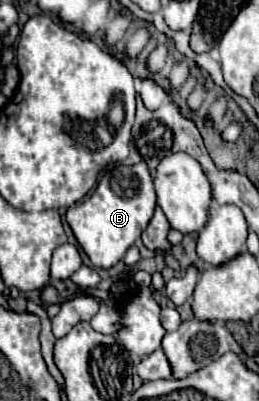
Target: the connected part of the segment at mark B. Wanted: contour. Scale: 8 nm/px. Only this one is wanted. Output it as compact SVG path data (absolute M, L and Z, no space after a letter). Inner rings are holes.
M144 161L132 167L118 165L100 179L96 191L90 197L68 207L66 221L84 253L90 257L92 265L98 269L110 269L124 257L128 247L140 239L154 213L154 205L156 193Z

